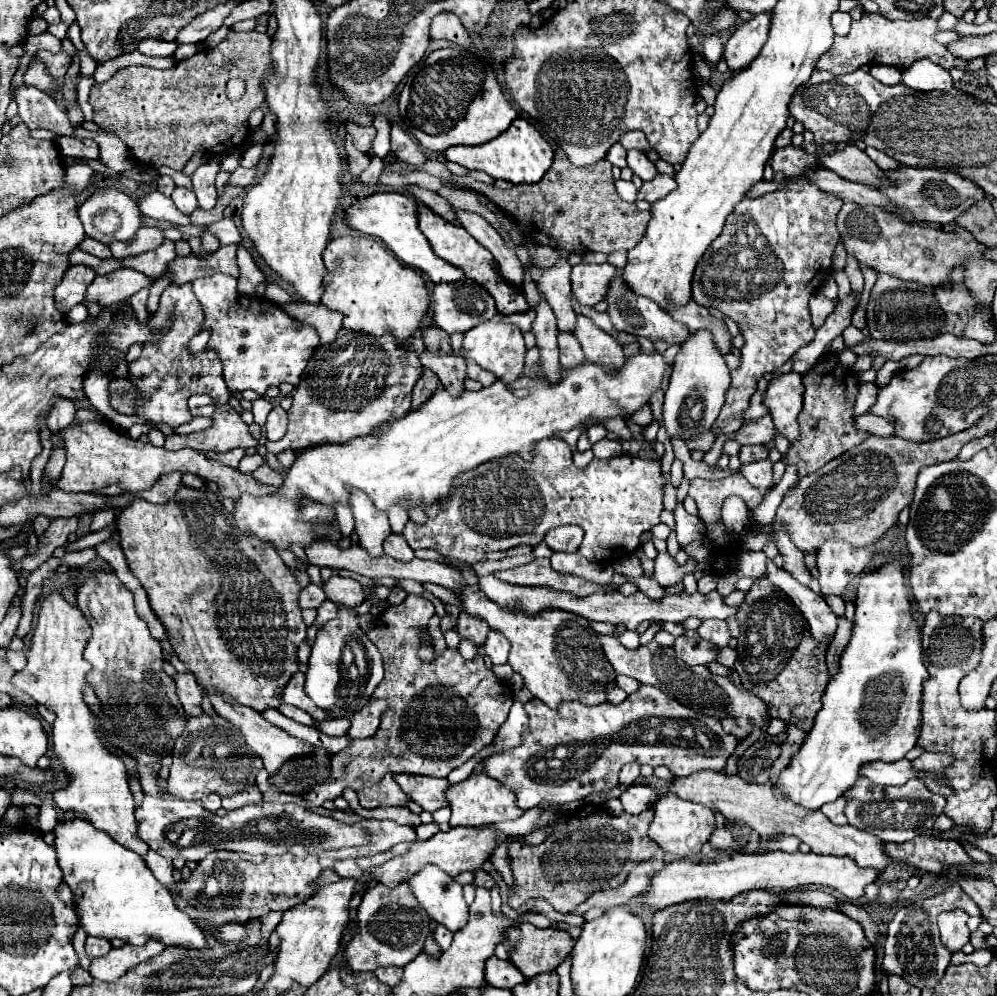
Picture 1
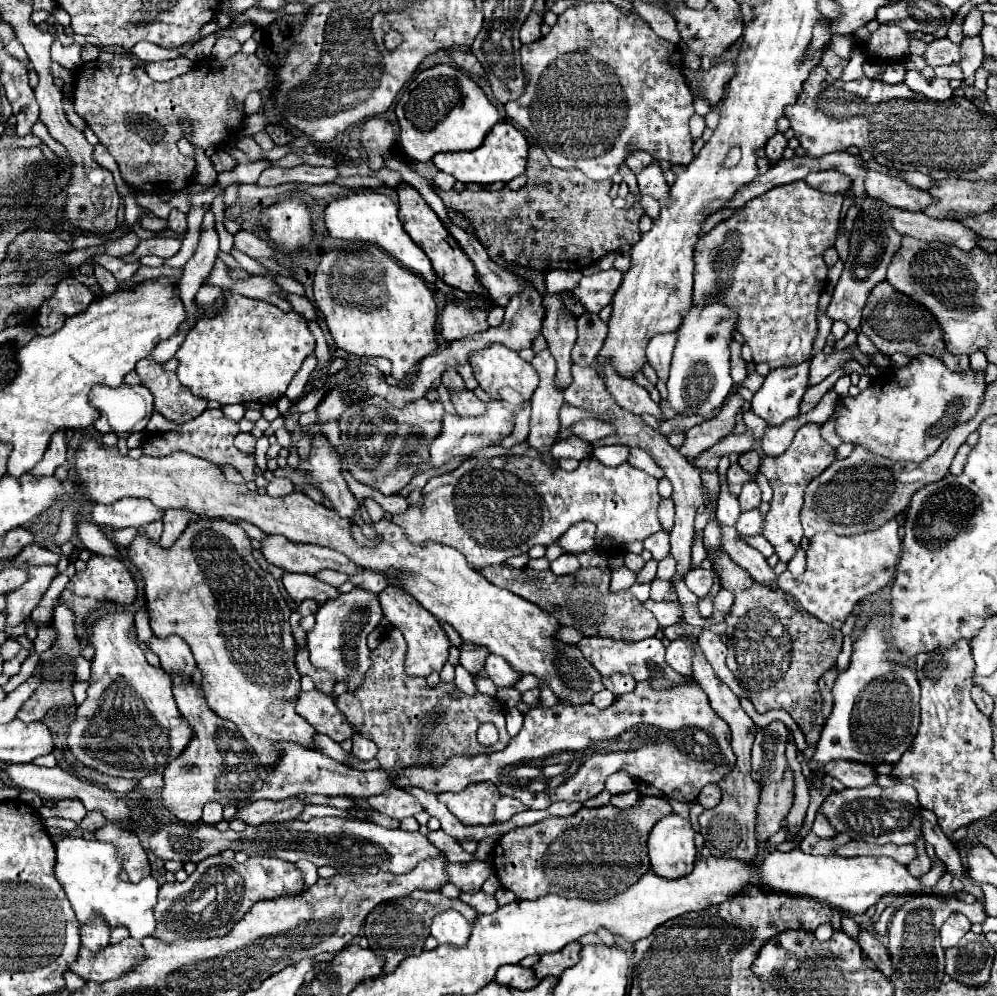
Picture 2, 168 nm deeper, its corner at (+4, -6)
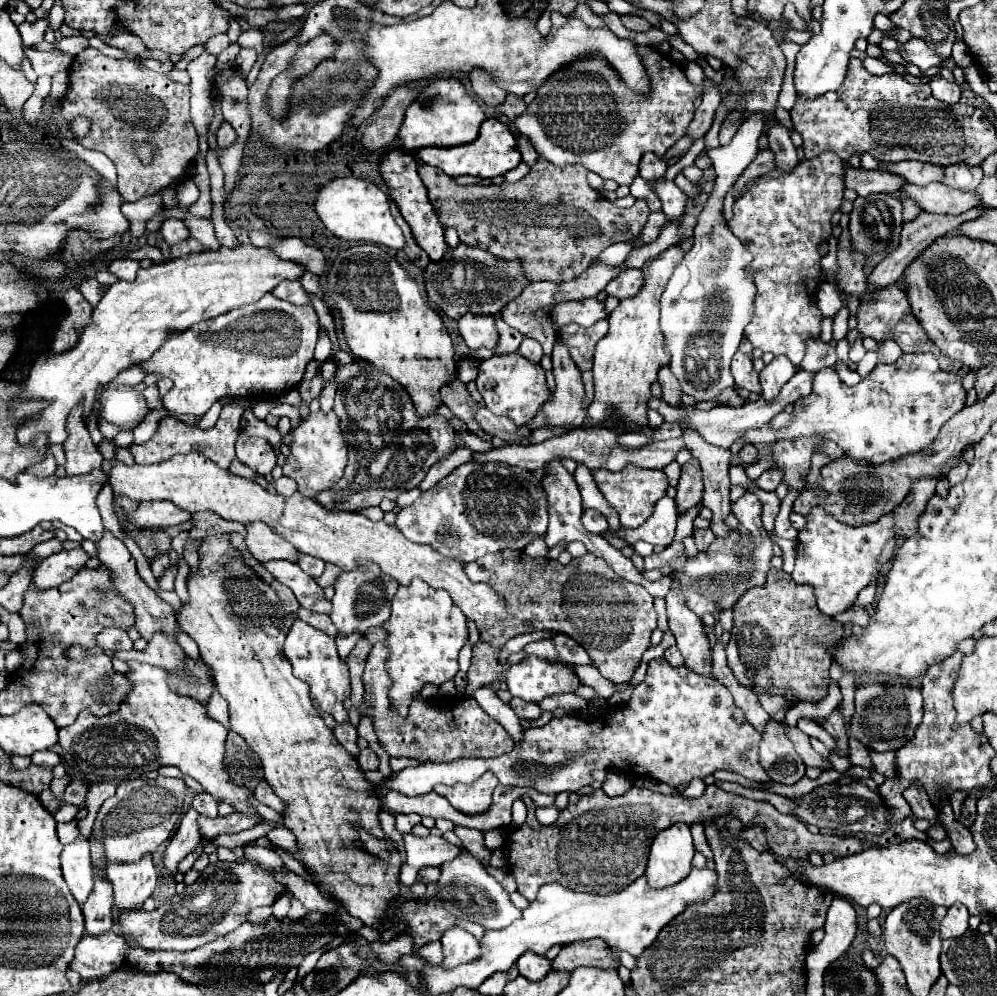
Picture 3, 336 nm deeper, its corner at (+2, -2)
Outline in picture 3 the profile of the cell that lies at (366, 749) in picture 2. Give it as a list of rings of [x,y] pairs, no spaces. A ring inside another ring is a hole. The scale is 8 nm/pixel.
[[[369,747],[367,749],[361,749],[357,761],[359,761],[359,767],[361,769],[377,769],[377,765],[379,765],[377,753],[373,749],[369,749]]]

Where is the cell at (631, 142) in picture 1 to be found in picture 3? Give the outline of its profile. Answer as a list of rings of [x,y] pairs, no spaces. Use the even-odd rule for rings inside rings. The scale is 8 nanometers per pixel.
[[[645,153],[641,157],[641,163],[639,163],[639,175],[649,183],[651,179],[657,179],[661,175],[665,175],[665,169],[667,169],[667,163],[657,157],[655,153]]]

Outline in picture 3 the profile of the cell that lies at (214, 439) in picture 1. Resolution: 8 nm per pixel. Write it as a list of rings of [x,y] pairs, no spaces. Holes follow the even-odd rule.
[[[229,403],[223,407],[217,423],[211,429],[201,429],[201,427],[191,427],[185,425],[179,419],[161,419],[157,433],[143,445],[131,445],[129,451],[135,457],[135,463],[154,464],[165,461],[177,453],[189,453],[189,451],[201,451],[205,453],[211,461],[215,461],[221,469],[229,469],[233,459],[235,459],[235,439],[239,435],[239,419],[243,415],[243,409],[237,407],[235,403]]]

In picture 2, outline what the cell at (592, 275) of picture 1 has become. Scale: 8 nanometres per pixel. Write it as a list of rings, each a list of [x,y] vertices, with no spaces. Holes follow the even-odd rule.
[[[617,269],[599,271],[595,275],[583,277],[573,295],[585,305],[589,313],[599,313],[605,305],[611,303],[615,291],[623,281],[623,273]]]

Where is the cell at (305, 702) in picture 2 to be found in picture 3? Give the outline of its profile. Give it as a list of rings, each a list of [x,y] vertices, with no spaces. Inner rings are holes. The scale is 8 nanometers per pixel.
[[[345,721],[345,723],[337,723],[333,727],[333,735],[339,739],[339,743],[353,755],[357,755],[357,731],[355,731],[355,725],[351,721]]]

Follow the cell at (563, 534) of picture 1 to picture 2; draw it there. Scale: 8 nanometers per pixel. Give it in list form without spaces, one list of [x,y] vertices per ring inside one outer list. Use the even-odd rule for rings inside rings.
[[[575,523],[569,531],[565,531],[563,537],[559,537],[559,545],[567,551],[567,553],[583,553],[595,547],[595,525],[593,523]]]

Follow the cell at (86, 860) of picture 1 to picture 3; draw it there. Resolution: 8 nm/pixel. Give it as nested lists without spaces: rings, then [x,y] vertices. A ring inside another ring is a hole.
[[[79,835],[73,843],[63,847],[61,869],[75,901],[83,905],[85,897],[89,897],[95,883],[93,865],[89,859],[89,841],[83,835]]]

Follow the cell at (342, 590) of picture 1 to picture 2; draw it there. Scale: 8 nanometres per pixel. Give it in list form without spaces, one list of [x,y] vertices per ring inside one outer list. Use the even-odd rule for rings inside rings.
[[[283,573],[283,585],[297,605],[303,603],[305,599],[313,599],[319,605],[323,605],[325,601],[339,597],[339,591],[335,587],[307,573]]]

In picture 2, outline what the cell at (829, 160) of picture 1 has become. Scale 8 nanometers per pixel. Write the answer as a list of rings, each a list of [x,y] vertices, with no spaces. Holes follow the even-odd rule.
[[[873,169],[867,171],[865,189],[869,197],[885,201],[891,207],[899,207],[911,213],[925,211],[931,203],[935,203],[929,191],[921,191],[895,175],[883,175]]]

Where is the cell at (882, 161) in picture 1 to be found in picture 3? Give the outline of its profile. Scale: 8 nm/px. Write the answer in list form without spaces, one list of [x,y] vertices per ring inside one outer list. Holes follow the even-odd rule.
[[[951,165],[943,169],[943,181],[949,187],[963,189],[963,191],[973,191],[979,181],[981,181],[981,167],[969,167],[969,165]]]

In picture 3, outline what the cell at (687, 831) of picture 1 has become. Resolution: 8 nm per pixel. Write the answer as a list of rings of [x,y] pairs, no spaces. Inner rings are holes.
[[[675,823],[673,827],[667,827],[665,831],[659,831],[657,837],[653,839],[651,853],[649,853],[649,863],[645,877],[649,879],[649,887],[669,887],[685,879],[691,871],[691,861],[693,861],[695,849],[691,841],[691,829],[685,823]]]

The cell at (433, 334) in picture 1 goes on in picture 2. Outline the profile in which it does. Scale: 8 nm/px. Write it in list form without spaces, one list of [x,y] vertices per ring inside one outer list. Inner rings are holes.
[[[447,371],[447,373],[443,373],[443,385],[447,387],[447,391],[451,393],[455,393],[455,391],[465,391],[465,383],[463,383],[463,379],[459,377],[459,373],[457,371]]]

